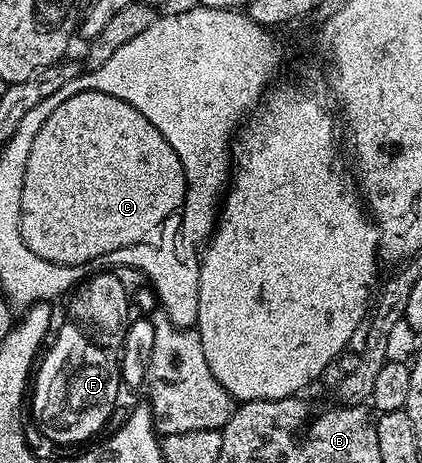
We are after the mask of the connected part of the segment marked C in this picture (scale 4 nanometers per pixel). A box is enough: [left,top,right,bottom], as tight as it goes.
[19,91,183,266]

